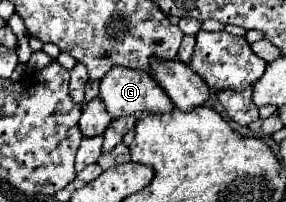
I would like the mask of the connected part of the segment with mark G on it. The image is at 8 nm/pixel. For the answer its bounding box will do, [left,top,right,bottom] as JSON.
[99,68,173,118]

